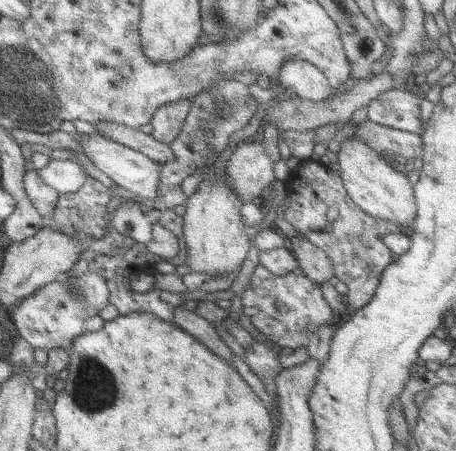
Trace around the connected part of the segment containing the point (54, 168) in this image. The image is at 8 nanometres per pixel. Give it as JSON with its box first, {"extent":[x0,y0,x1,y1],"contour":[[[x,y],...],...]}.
{"extent":[38,159,88,196],"contour":[[[54,159],[44,169],[38,170],[38,176],[44,185],[54,189],[59,196],[78,192],[88,177],[79,163]]]}

